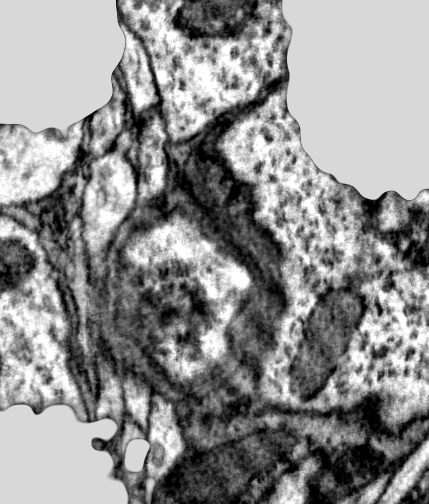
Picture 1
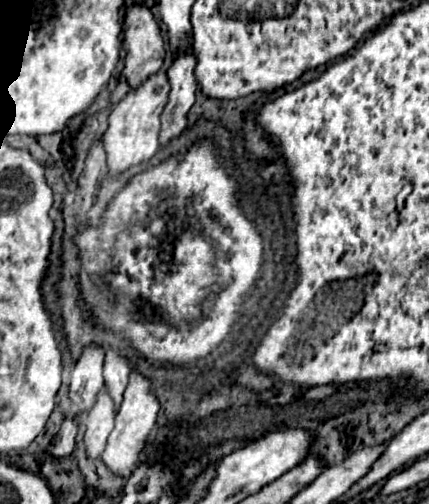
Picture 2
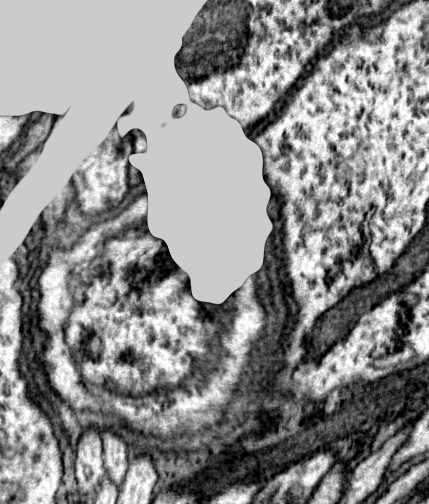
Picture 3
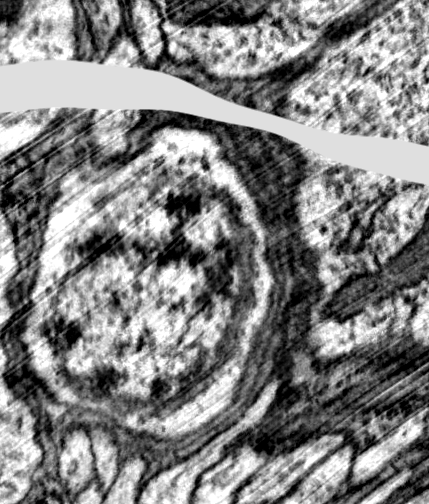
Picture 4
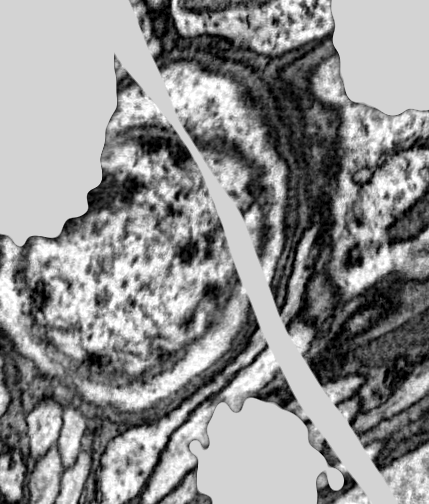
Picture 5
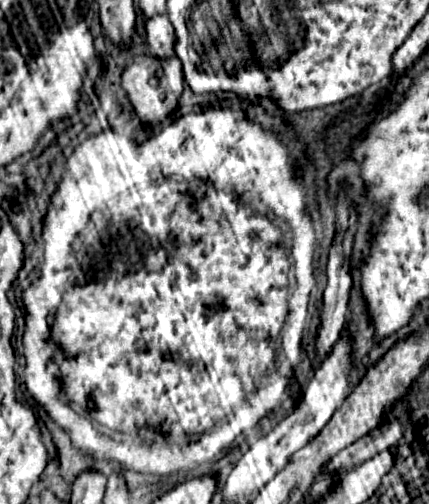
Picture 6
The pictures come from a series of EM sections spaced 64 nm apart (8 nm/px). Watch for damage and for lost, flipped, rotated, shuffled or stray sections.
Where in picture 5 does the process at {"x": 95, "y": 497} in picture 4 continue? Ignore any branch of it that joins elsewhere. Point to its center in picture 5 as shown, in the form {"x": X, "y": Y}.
{"x": 44, "y": 482}

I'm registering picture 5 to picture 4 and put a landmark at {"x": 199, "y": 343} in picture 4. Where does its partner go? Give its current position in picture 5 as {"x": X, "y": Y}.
{"x": 173, "y": 303}

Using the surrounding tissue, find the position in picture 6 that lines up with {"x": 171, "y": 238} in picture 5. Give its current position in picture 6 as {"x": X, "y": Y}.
{"x": 202, "y": 296}

